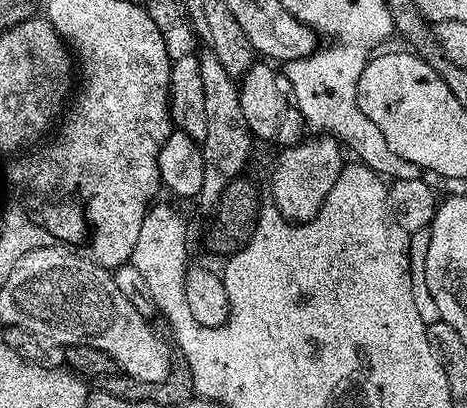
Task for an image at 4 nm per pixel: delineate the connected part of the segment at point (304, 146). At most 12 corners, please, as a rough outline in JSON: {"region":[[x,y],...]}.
{"region":[[333,136],[281,151],[272,205],[287,222],[316,217],[344,165]]}

